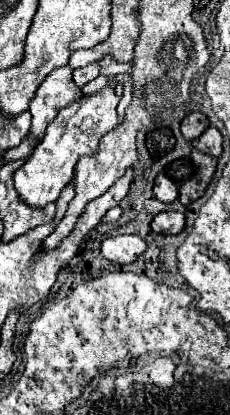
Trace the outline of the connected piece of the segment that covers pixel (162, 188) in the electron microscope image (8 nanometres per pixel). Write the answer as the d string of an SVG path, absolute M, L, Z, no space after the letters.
M158 174L154 182L154 196L164 204L172 204L178 200L178 186L166 174Z

